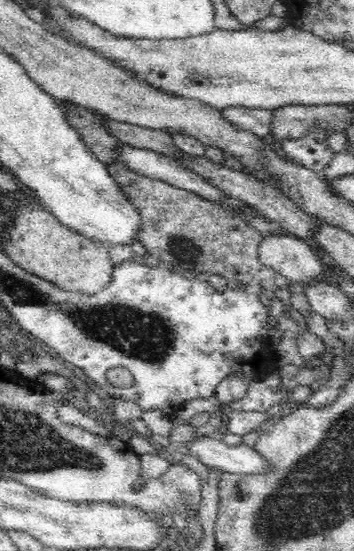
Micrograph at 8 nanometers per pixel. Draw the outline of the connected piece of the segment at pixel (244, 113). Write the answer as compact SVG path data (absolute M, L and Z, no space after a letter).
M231 106L231 108L221 109L220 112L227 121L233 123L241 131L249 131L260 137L267 136L271 132L273 109Z

